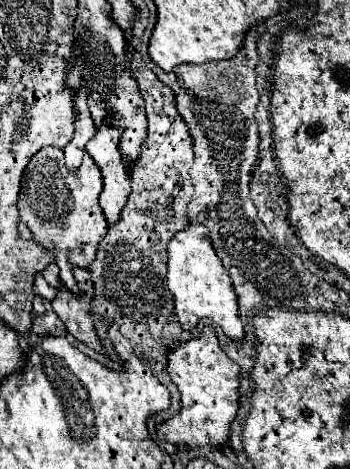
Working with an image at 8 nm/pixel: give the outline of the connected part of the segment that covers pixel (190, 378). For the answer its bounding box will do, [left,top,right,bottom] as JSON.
[157,328,239,450]

